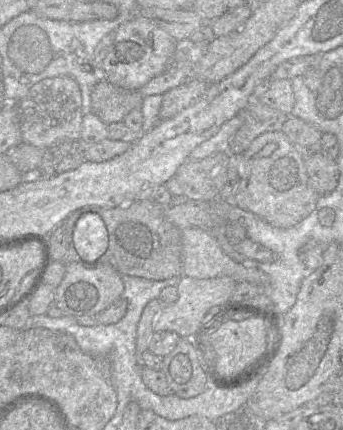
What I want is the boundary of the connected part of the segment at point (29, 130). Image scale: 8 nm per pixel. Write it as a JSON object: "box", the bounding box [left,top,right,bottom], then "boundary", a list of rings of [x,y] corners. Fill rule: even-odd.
{"box":[16,76,82,150],"boundary":[[[69,76],[43,79],[16,103],[22,142],[45,150],[65,140],[79,140],[82,130],[82,94],[78,83]]]}

